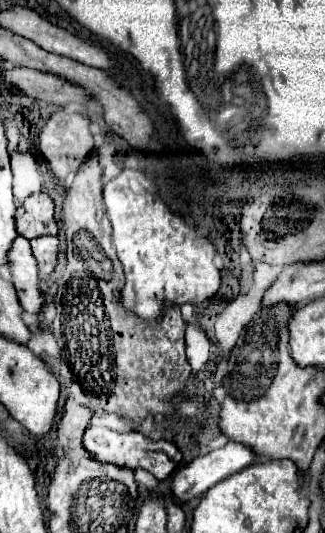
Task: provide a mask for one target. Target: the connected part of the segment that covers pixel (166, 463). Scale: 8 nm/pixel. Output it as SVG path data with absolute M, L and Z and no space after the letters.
M98 425L88 427L88 431L84 435L84 447L88 447L92 451L92 455L96 455L96 459L104 459L104 461L116 463L120 467L132 467L132 469L142 467L142 469L150 471L158 481L168 479L172 475L172 471L182 461L182 451L166 439L152 441L152 439L148 439L142 433L136 433L136 431L118 433L118 431L112 431L108 427L98 427Z

